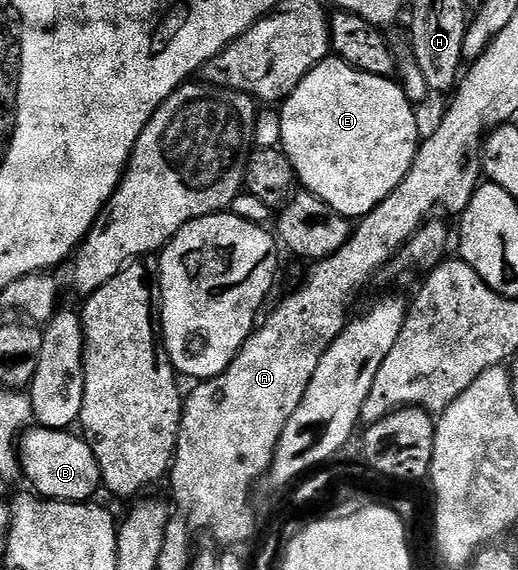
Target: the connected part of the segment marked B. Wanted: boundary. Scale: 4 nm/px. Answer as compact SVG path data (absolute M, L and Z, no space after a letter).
M34 427L27 430L19 440L18 454L21 472L41 498L54 499L64 503L89 502L95 498L103 479L98 469L97 458L86 439L74 436L70 431L46 430Z

